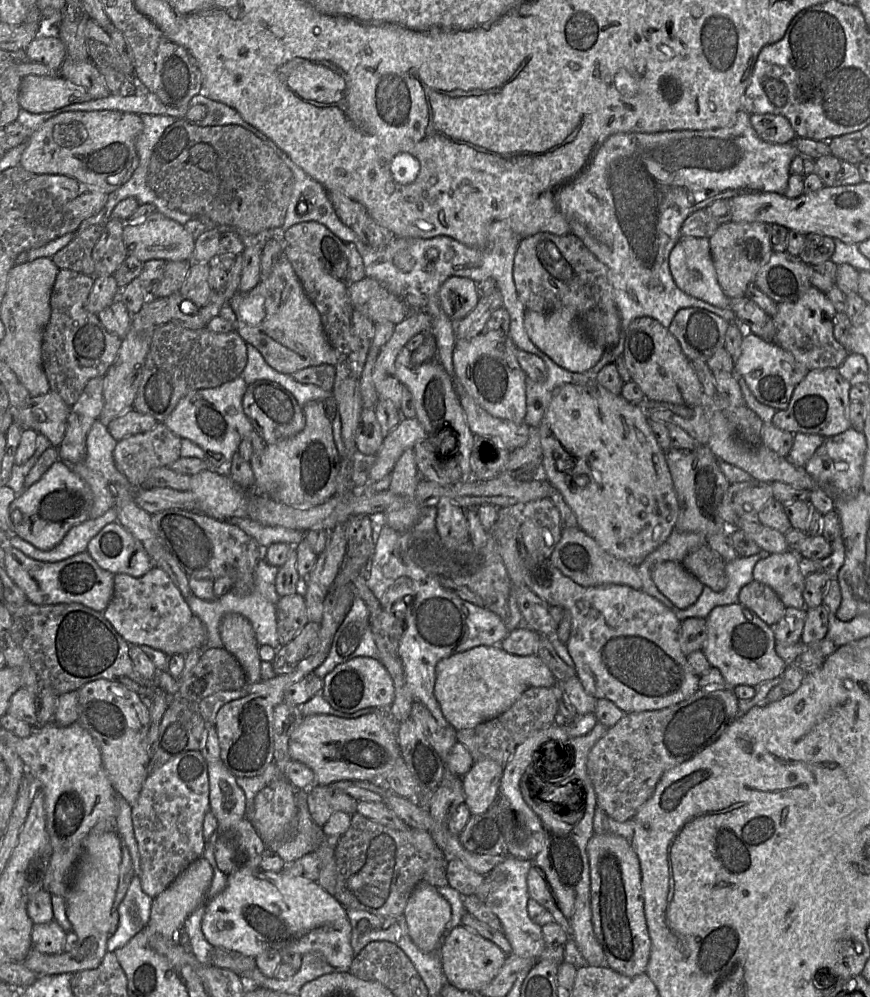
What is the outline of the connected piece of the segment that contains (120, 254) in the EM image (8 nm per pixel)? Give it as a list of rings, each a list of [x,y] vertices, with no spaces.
[[[111,217],[92,251],[95,276],[112,275],[128,256],[123,242],[125,222]]]

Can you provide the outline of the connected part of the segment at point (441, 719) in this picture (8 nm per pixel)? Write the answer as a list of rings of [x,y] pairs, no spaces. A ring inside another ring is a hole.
[[[380,519],[375,520],[372,534],[375,550],[370,567],[368,568],[368,576],[366,578],[367,586],[380,602],[382,609],[401,619],[404,623],[404,634],[400,641],[398,652],[404,666],[406,682],[414,697],[414,702],[423,703],[441,727],[452,727],[442,714],[440,704],[434,694],[437,663],[453,654],[461,653],[477,646],[500,644],[510,632],[503,620],[496,613],[485,607],[474,605],[456,594],[447,591],[441,586],[438,576],[432,576],[426,573],[408,557],[407,548],[409,546],[409,539],[412,538],[411,531],[402,534],[400,540],[398,540],[399,533],[385,524],[382,537],[382,530],[379,533],[380,523],[382,523]],[[384,565],[389,565],[393,568],[394,574],[392,578],[384,577],[382,573]]]

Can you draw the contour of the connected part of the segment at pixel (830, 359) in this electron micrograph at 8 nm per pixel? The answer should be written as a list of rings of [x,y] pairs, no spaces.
[[[811,286],[796,302],[777,305],[777,312],[772,316],[776,329],[773,342],[790,352],[796,361],[803,364],[808,370],[838,368],[850,352],[834,337],[836,313],[836,309],[826,294]]]

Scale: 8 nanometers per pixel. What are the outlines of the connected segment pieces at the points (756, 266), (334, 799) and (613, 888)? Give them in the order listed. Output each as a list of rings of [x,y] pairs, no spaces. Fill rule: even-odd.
[[[729,221],[721,224],[709,238],[710,249],[718,283],[724,294],[730,299],[744,297],[759,269],[765,265],[773,248],[771,226],[761,222],[736,223]]]
[[[315,785],[308,790],[307,805],[312,820],[320,827],[337,811],[357,813],[358,800],[333,787]]]
[[[594,833],[587,844],[587,855],[593,932],[604,952],[606,966],[628,977],[643,974],[651,941],[644,914],[639,859],[629,840],[610,833]]]

